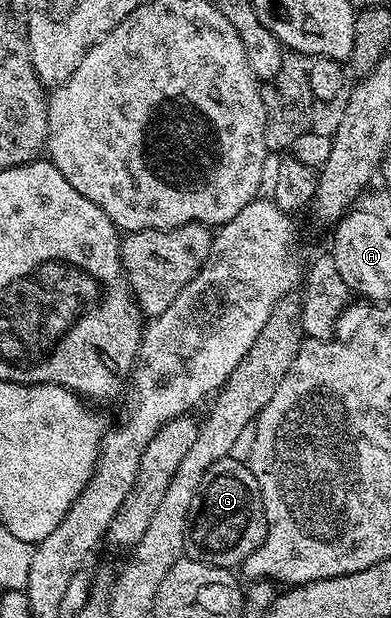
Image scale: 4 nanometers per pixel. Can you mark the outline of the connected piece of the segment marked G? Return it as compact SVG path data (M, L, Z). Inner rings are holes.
M230 457L216 460L216 464L204 472L204 480L188 512L185 557L213 566L238 568L265 539L266 513L256 476L252 476L246 462Z

